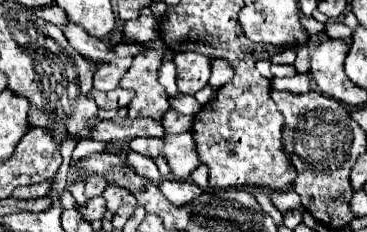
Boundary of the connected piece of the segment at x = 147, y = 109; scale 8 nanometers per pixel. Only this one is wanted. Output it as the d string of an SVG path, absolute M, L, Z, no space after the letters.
M159 39L142 45L146 47L147 52L140 52L134 58L134 64L122 76L120 86L132 88L136 92L132 102L128 104L130 118L162 120L164 112L170 108L168 94L158 82L158 68L162 64L162 54L166 46Z

